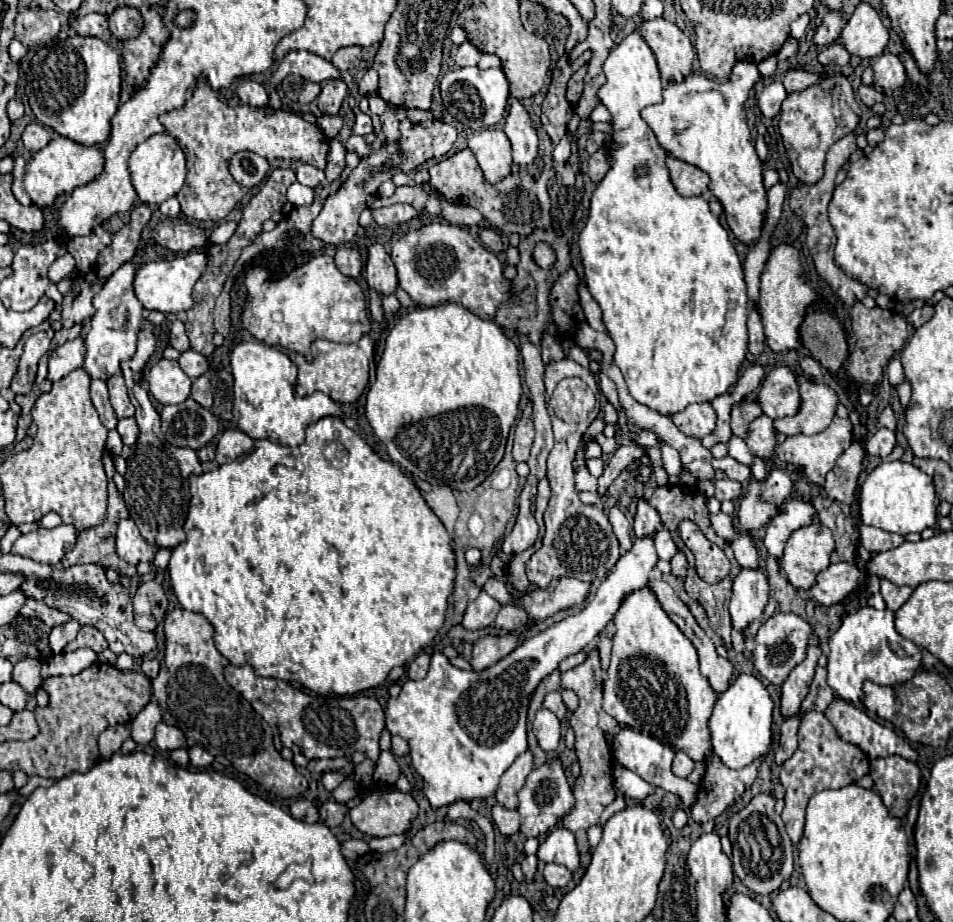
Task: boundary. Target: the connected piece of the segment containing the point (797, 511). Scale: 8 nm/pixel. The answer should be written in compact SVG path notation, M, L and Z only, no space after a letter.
M788 498L782 512L776 514L768 528L766 528L766 536L764 536L764 546L768 548L768 552L776 558L782 556L784 544L790 538L790 534L802 526L812 524L812 512L816 512L816 508L812 506L812 502L808 500L800 500L800 498Z

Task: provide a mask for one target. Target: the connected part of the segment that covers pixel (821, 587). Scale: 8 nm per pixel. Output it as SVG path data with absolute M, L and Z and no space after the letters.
M855 563L830 564L824 572L818 574L818 582L808 590L808 594L820 606L832 606L841 602L856 588L862 572L864 570L860 570Z

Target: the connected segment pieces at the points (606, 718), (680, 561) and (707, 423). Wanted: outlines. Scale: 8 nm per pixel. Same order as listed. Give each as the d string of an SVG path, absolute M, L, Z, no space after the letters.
M592 654L584 664L562 672L562 688L574 690L580 700L578 710L574 710L574 714L570 718L570 726L576 734L576 754L578 754L578 762L582 768L582 774L576 778L576 784L572 788L576 804L574 804L572 812L562 820L562 826L568 828L576 836L580 854L586 854L590 850L586 830L600 822L600 814L616 798L610 762L612 762L612 740L618 734L620 726L610 714L606 714L602 710L602 668L600 668L598 654Z
M678 552L670 560L670 564L672 564L672 574L674 576L684 576L686 574L686 556L684 556L684 552Z
M708 402L694 404L694 406L688 406L682 414L674 414L672 422L686 436L706 436L716 426L716 412Z

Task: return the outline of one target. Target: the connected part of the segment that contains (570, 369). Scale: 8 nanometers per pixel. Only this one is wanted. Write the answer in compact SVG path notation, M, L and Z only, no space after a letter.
M552 362L546 366L546 386L556 386L562 378L582 376L584 368L576 362Z

